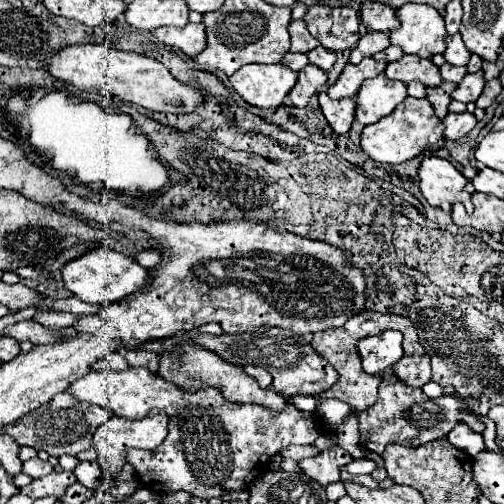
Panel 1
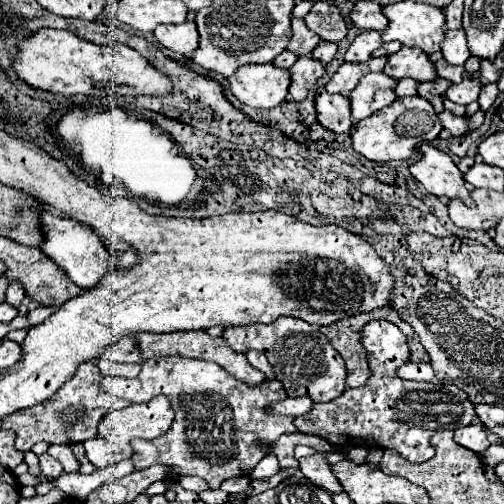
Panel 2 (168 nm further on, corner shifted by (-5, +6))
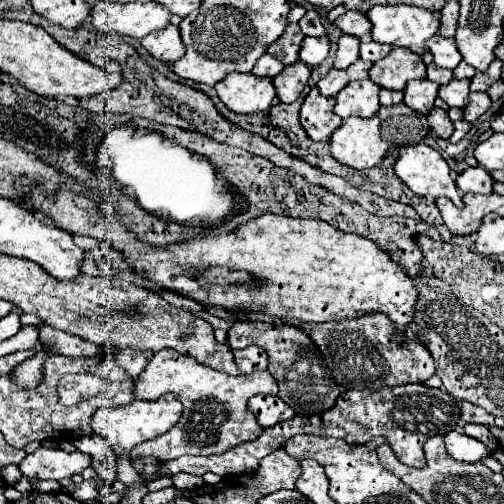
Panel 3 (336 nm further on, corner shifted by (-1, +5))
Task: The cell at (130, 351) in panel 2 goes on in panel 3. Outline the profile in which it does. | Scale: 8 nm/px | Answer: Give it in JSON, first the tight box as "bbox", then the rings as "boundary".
{"bbox":[38,324,102,358],"boundary":[[[44,324],[38,328],[38,342],[44,348],[50,348],[54,354],[62,356],[72,356],[72,358],[82,358],[82,356],[98,356],[102,354],[102,348],[82,340],[80,336],[62,332],[62,330],[52,330],[52,326]]]}

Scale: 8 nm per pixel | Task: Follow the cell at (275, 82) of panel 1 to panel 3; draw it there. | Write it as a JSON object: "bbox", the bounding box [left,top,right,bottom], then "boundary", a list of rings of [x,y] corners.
{"bbox":[214,74,276,114],"boundary":[[[228,74],[214,86],[224,106],[236,114],[254,114],[270,108],[276,98],[272,78],[258,78],[254,74]]]}

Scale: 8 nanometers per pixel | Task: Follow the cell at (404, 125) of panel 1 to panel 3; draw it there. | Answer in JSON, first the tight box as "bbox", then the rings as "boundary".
{"bbox":[330,102,430,170],"boundary":[[[400,102],[396,106],[380,108],[378,114],[372,118],[342,120],[340,128],[334,130],[334,134],[330,134],[330,152],[332,152],[332,158],[336,158],[340,164],[362,170],[362,168],[372,168],[372,166],[380,164],[384,154],[390,148],[418,144],[428,134],[430,134],[430,128],[428,128],[426,116],[410,110],[406,104]]]}

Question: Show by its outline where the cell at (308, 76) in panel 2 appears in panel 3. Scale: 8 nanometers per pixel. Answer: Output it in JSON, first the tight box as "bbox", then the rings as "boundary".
{"bbox":[274,62,310,104],"boundary":[[[302,62],[286,66],[278,76],[274,76],[278,100],[284,104],[294,102],[300,96],[300,92],[304,90],[308,78],[310,78],[310,68],[304,66]]]}

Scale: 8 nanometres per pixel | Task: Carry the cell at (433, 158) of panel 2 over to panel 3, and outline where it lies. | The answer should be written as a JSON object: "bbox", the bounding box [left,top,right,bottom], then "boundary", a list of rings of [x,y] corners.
{"bbox":[394,144,464,208],"boundary":[[[426,144],[398,148],[394,172],[418,196],[424,196],[428,200],[446,196],[458,208],[464,206],[460,192],[450,178],[450,166],[440,156],[440,152]]]}

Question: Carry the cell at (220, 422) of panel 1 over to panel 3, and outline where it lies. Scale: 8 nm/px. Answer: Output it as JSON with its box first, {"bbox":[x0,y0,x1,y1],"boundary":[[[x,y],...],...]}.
{"bbox":[130,348,278,460],"boundary":[[[164,348],[152,356],[146,370],[134,380],[134,396],[138,400],[156,400],[166,392],[178,394],[180,402],[184,404],[180,424],[176,424],[174,430],[136,446],[130,453],[131,459],[146,454],[152,454],[160,460],[172,460],[182,454],[224,454],[242,442],[256,440],[258,434],[262,434],[262,428],[248,408],[248,400],[256,394],[278,394],[278,384],[268,370],[228,376],[226,372],[212,370],[190,356],[178,354],[172,348]]]}

